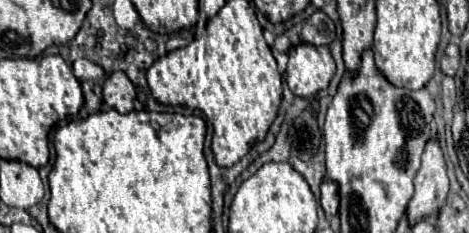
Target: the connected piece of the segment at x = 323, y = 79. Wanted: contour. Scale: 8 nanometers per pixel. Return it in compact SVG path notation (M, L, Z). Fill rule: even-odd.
M299 43L289 49L285 81L295 97L311 97L317 91L327 89L335 72L336 65L329 47Z

